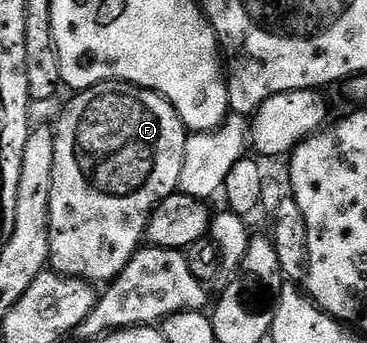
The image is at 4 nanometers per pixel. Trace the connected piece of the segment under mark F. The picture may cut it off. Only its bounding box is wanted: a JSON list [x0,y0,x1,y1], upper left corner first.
[49,80,187,282]

